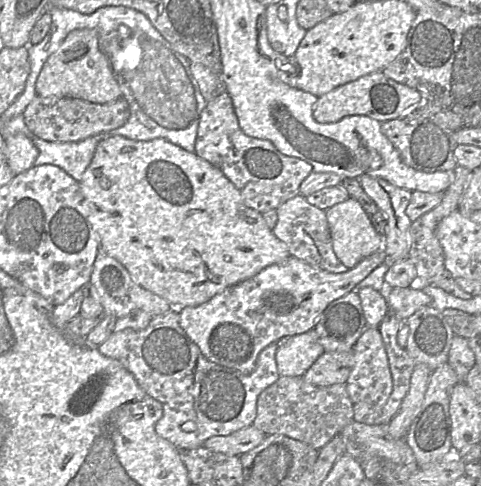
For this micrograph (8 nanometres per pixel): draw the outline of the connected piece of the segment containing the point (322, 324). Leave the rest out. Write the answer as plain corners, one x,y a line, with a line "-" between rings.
357,292
333,301
321,314
313,330
325,352
345,352
367,328
367,323

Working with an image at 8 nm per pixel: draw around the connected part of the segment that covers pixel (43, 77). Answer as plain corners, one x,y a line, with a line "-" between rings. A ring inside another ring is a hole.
87,28
70,32
58,50
48,58
37,78
36,92
42,97
71,97
96,104
111,103
122,96
98,33

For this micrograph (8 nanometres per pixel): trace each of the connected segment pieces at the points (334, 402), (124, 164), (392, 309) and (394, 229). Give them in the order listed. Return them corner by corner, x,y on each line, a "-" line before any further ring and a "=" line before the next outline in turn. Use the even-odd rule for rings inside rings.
279,376
275,383
259,395
256,417
252,425
266,435
281,434
320,450
338,435
345,426
354,422
353,416
353,404
345,383
323,387
305,381
303,376
=
112,136
101,141
97,145
92,161
83,173
79,185
84,201
88,205
88,220
99,236
100,247
109,256
119,261
138,285
163,298
173,308
204,304
228,287
249,279
264,268
281,263
290,257
287,246
268,228
263,215
245,206
238,189
220,169
200,158
194,152
188,152
166,139
137,141
123,136
=
390,288
385,292
389,314
406,320
418,309
430,305
431,297
419,288
=
362,175
358,178
365,193
383,212
387,225
383,251
386,262
395,262
408,258
410,249
409,229
412,221
406,214
412,192
399,188
381,178

